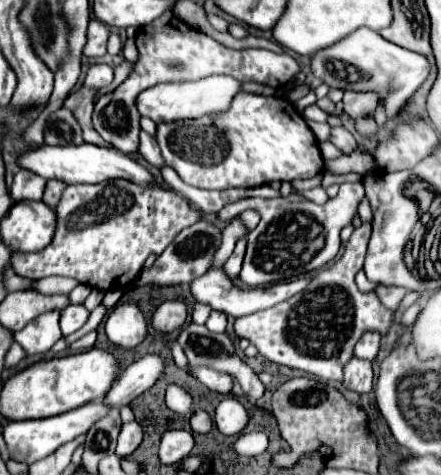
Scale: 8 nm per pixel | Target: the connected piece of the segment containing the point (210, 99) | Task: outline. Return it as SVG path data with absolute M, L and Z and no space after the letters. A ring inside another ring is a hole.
M211 75L189 83L161 83L143 91L137 99L137 107L143 117L153 119L155 123L173 123L177 119L199 119L205 115L229 111L229 103L233 101L233 95L241 93L241 85L243 85L241 81L229 75Z

